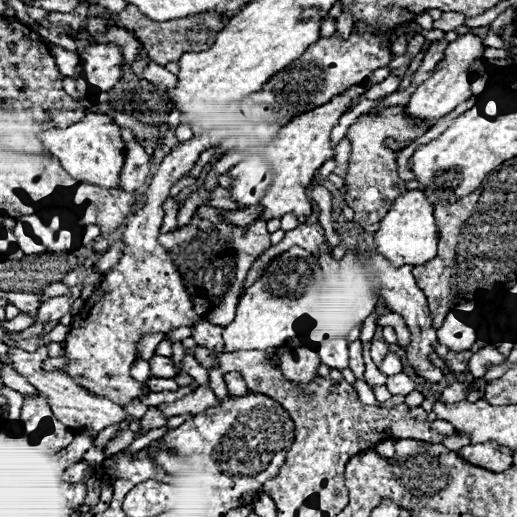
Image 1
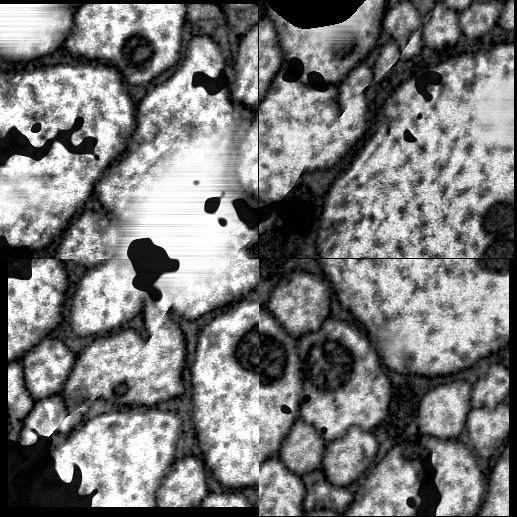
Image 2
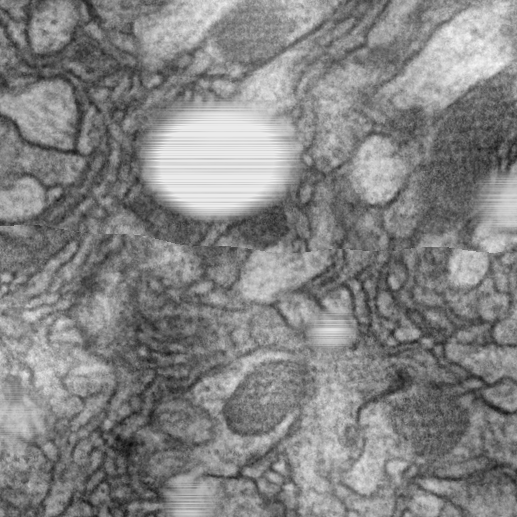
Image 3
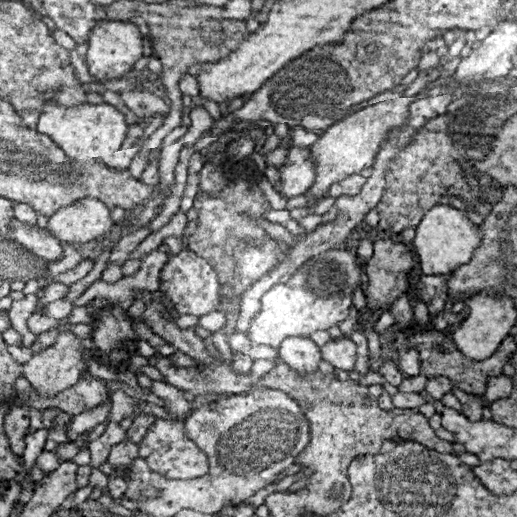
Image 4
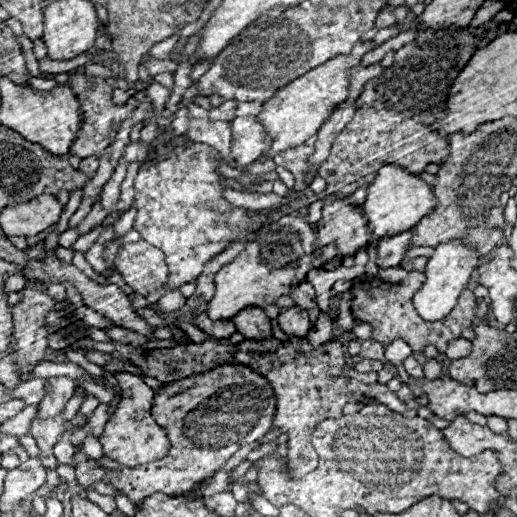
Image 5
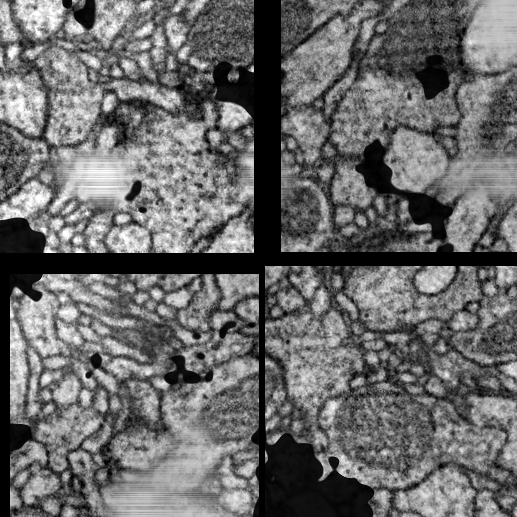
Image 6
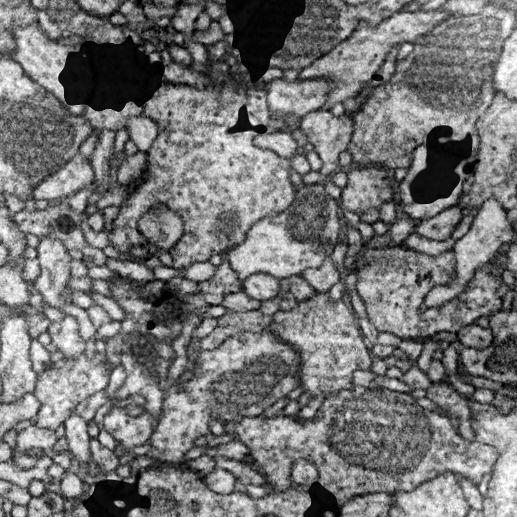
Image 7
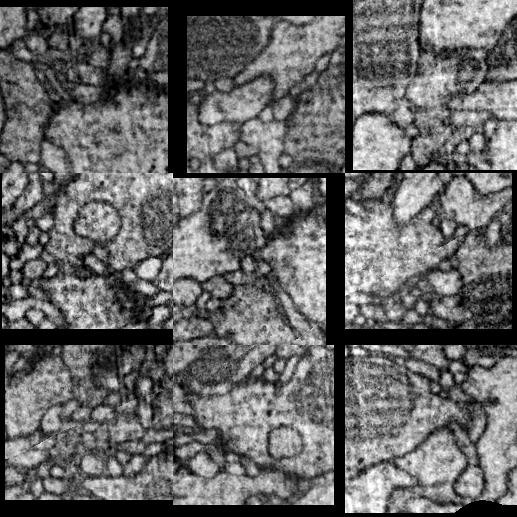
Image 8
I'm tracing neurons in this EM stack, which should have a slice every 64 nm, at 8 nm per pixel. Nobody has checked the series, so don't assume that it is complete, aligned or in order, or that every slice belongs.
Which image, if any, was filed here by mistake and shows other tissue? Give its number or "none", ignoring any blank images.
2

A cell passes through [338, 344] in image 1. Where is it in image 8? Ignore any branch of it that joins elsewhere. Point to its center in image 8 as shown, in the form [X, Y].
[218, 287]

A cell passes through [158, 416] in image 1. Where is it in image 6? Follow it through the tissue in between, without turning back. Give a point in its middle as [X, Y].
[94, 445]

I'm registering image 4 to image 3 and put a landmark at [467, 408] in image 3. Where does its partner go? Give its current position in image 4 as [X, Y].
[455, 481]

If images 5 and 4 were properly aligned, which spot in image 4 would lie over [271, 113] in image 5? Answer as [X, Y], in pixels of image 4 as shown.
[333, 141]

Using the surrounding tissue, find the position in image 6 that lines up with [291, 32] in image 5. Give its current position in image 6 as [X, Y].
[288, 1]

